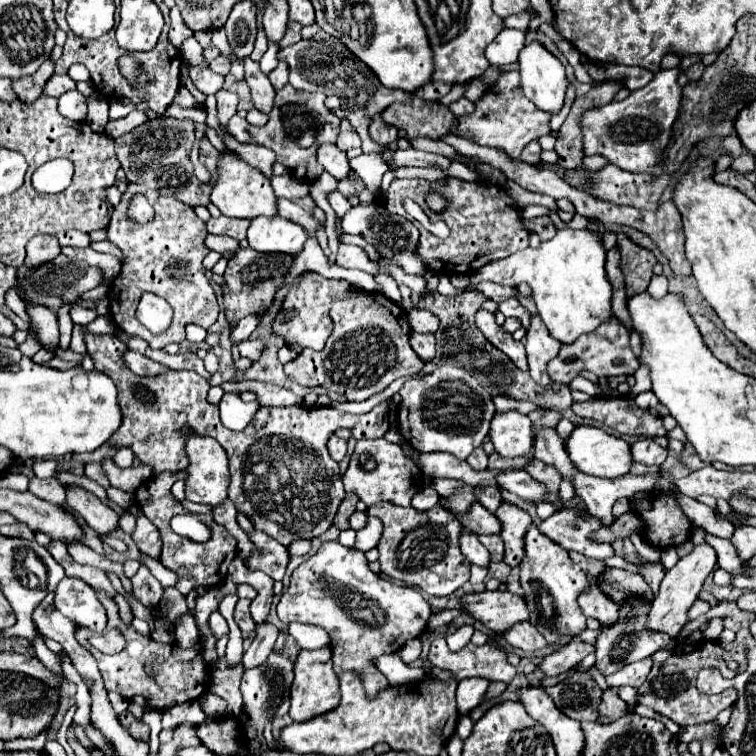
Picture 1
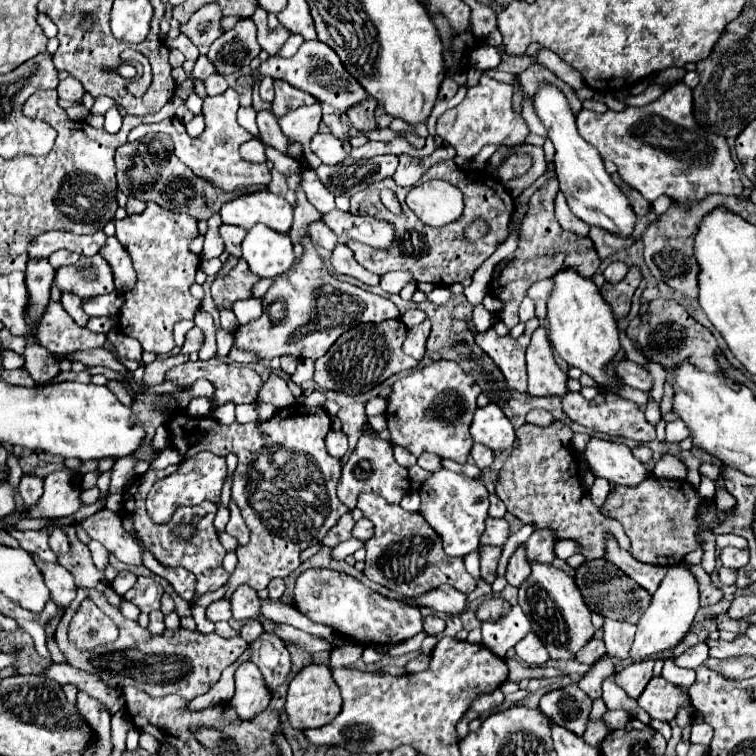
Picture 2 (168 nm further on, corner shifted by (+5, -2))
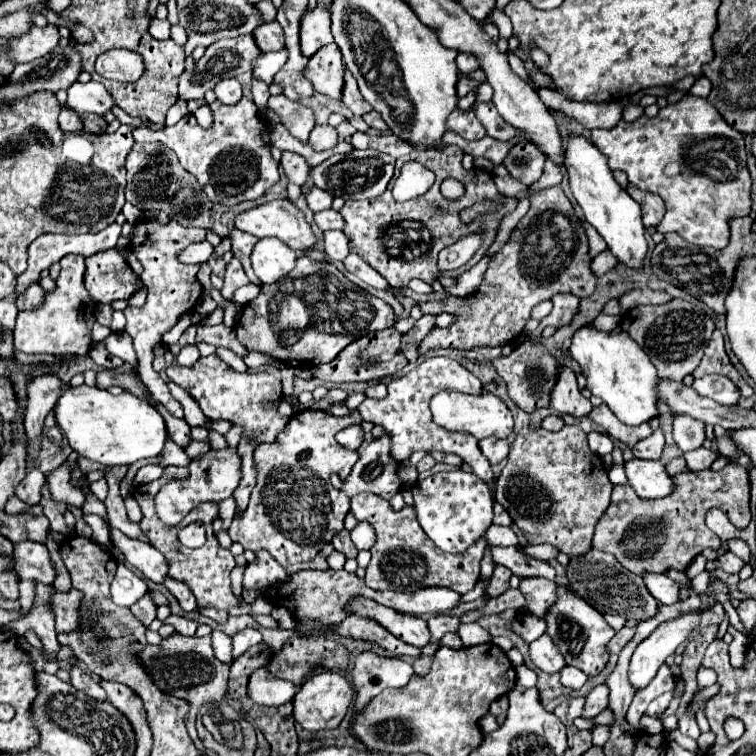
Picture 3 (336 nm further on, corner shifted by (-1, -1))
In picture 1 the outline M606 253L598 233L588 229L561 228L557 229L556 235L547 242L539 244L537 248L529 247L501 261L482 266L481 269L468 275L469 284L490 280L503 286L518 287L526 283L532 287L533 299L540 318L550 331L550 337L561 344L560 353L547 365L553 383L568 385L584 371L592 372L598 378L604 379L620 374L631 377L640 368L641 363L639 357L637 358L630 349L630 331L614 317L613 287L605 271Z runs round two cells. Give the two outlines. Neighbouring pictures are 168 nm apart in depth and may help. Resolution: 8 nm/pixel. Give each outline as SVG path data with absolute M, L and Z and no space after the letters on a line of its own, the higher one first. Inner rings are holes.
M561 228L557 229L556 235L547 242L539 244L537 248L529 247L501 261L482 266L481 269L468 275L469 284L478 284L484 280L511 287L518 287L522 283L528 284L532 287L534 302L540 318L550 331L550 337L555 338L561 345L573 345L579 337L594 333L598 326L608 324L614 317L613 287L605 271L606 253L598 233L588 229Z
M616 317L608 324L598 326L594 333L579 337L573 345L561 345L560 353L549 362L547 369L553 383L570 384L581 372L592 372L598 378L607 379L610 376L632 376L640 368L639 357L630 349L630 331L622 326Z

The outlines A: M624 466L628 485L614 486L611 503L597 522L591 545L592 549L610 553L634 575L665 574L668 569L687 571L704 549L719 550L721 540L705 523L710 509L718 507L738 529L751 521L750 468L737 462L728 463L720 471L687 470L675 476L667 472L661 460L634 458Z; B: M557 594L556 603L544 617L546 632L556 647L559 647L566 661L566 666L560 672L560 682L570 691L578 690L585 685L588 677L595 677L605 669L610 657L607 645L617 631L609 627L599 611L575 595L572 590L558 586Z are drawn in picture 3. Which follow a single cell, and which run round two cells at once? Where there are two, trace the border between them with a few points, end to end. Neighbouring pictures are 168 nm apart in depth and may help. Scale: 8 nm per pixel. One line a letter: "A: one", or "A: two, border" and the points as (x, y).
A: two, border (672, 476), (673, 490), (659, 498), (641, 498), (628, 485)
B: two, border (566, 665), (575, 666), (587, 678)

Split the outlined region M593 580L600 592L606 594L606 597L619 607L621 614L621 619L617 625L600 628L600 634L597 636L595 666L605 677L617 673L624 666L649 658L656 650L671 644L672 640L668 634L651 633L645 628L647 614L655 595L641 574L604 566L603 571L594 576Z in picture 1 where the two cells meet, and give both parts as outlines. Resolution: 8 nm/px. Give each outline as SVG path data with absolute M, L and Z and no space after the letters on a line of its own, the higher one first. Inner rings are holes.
M605 567L593 580L600 592L606 594L615 605L625 605L629 598L639 598L652 603L655 595L641 574Z
M629 598L625 605L620 605L619 607L621 619L617 622L617 625L599 629L600 634L597 636L595 644L595 666L605 677L610 677L610 675L617 673L624 666L651 657L656 650L671 644L672 640L668 634L651 633L646 630L645 624L650 608L651 603L649 602L641 601L639 598Z

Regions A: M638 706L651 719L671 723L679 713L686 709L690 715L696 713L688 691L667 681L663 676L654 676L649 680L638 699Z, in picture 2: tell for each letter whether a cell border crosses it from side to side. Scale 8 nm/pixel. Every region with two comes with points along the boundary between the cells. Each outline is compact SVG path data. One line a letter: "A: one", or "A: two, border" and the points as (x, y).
A: one

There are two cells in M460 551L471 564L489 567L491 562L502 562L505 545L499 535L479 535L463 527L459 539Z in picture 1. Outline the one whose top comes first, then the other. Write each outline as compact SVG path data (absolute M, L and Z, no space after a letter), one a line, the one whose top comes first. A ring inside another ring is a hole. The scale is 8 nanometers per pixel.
M463 527L460 532L459 539L460 551L468 558L471 564L477 564L477 566L489 567L490 554L486 547L482 545L479 539L479 534L470 531L469 527Z
M479 535L480 542L490 554L490 562L502 562L505 555L505 545L499 535Z

